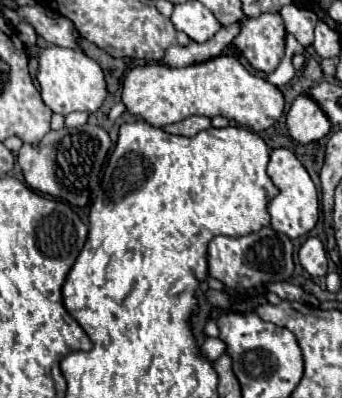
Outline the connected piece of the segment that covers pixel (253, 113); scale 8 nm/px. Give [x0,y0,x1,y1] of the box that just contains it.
[122,56,284,132]

